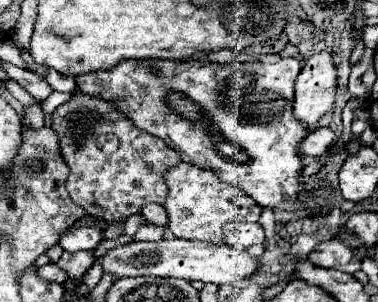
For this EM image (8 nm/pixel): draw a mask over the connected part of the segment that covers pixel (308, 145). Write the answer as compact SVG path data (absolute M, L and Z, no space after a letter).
M318 128L308 134L308 140L304 140L304 144L300 144L300 152L304 152L304 156L322 156L338 144L336 140L338 138L330 128Z

